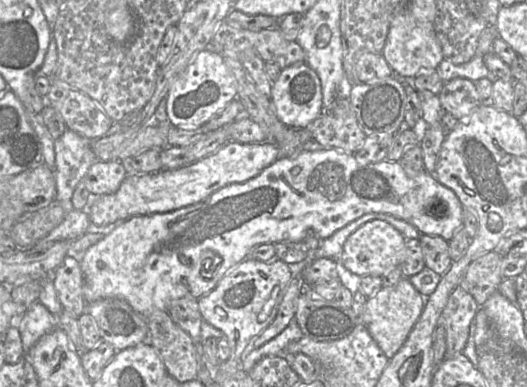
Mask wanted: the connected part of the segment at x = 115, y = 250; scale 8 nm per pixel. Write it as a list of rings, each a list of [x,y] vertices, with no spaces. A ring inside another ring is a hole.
[[[338,149],[302,150],[292,157],[279,157],[272,164],[265,167],[259,174],[243,183],[226,185],[213,192],[206,199],[186,207],[170,212],[153,213],[147,215],[134,215],[118,224],[109,234],[97,243],[90,246],[83,254],[80,261],[83,273],[83,296],[87,303],[104,298],[119,298],[125,300],[134,311],[144,317],[159,310],[167,310],[171,301],[182,297],[201,298],[214,289],[225,274],[239,263],[251,257],[255,247],[265,243],[299,242],[304,241],[309,234],[314,234],[320,239],[326,239],[350,222],[368,213],[383,213],[405,220],[415,226],[422,235],[440,236],[450,241],[455,232],[463,225],[463,205],[456,194],[442,185],[427,171],[421,171],[416,177],[408,177],[400,162],[383,160],[380,162],[359,162],[354,154]],[[220,256],[222,261],[215,265],[213,257]]]

